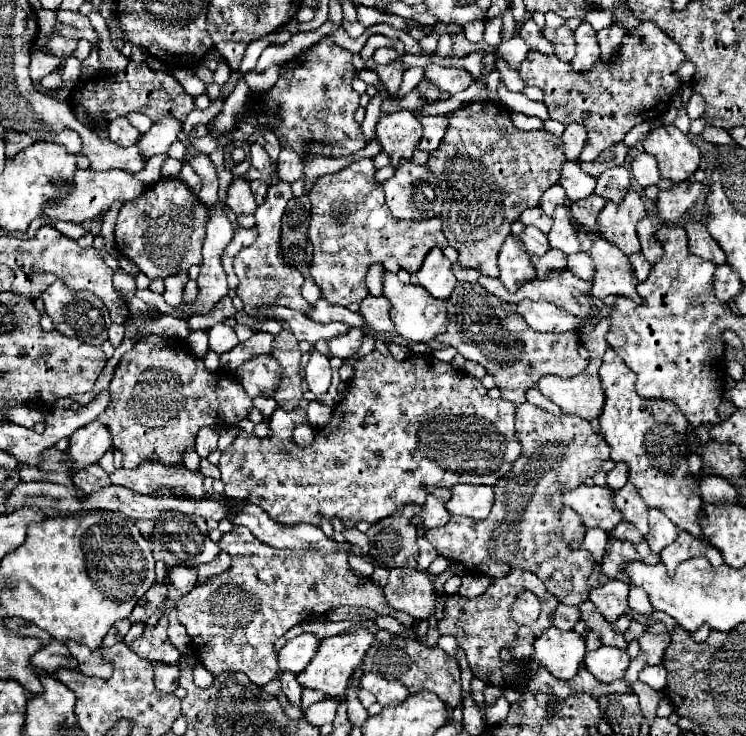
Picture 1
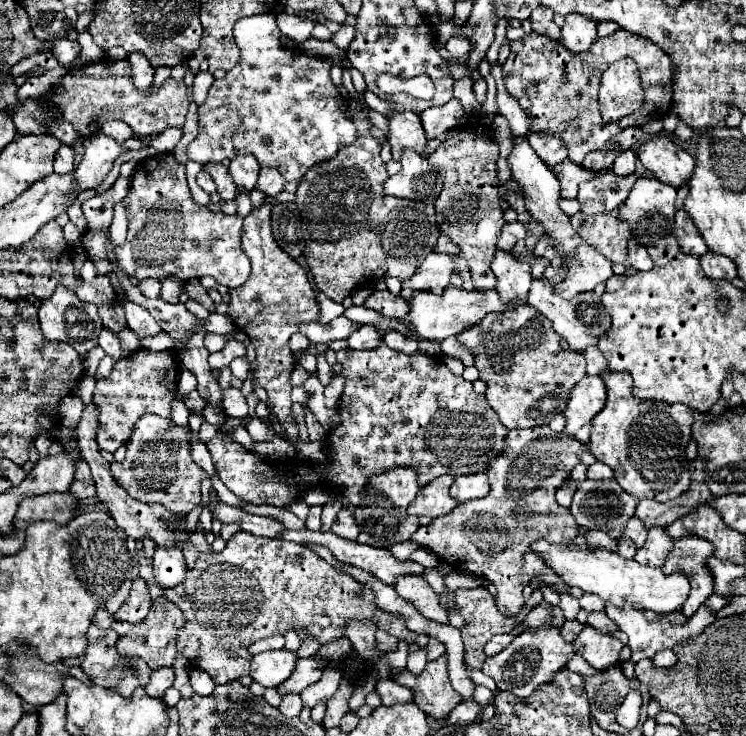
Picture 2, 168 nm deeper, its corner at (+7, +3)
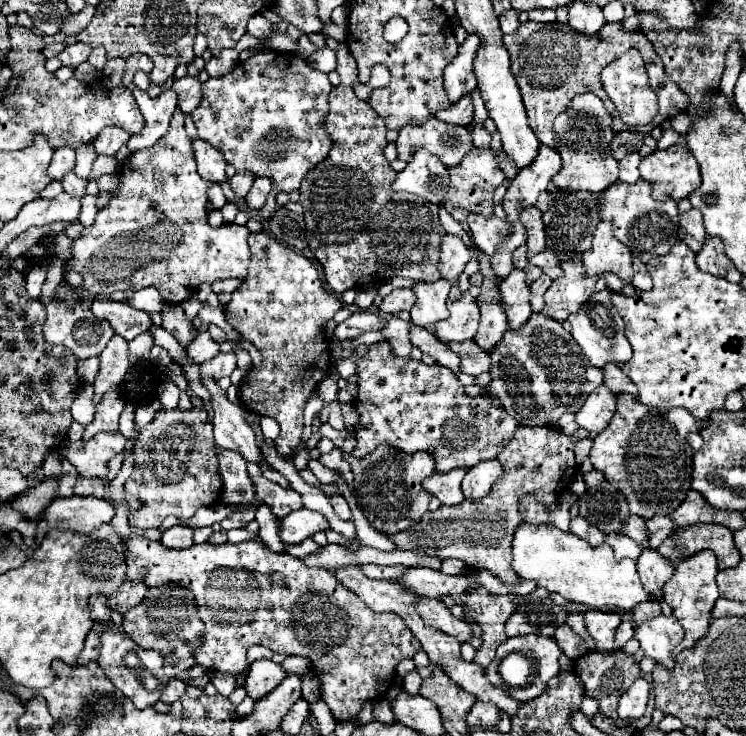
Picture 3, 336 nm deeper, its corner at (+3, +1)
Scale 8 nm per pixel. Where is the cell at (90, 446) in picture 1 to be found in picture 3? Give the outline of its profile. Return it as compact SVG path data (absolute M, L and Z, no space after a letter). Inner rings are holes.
M46 478L38 486L24 492L20 498L14 498L10 502L10 506L16 508L18 512L22 512L26 518L36 518L42 512L42 508L46 508L46 504L50 504L54 500L56 488L58 488L58 480Z

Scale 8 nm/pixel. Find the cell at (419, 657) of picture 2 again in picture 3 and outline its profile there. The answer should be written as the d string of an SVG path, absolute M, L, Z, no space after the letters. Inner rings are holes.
M418 670L406 674L406 678L404 678L404 690L406 690L406 694L418 694L420 684L422 684L422 678L420 678Z

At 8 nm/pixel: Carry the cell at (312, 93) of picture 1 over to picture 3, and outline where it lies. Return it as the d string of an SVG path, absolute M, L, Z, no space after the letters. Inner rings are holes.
M256 46L252 56L240 62L232 72L204 82L200 106L192 112L198 136L214 144L228 164L236 170L248 170L254 176L272 180L266 204L258 210L260 220L270 220L276 212L276 194L300 188L302 178L320 164L332 140L326 136L324 118L328 112L326 96L332 84L324 72L312 70L302 58L264 50Z

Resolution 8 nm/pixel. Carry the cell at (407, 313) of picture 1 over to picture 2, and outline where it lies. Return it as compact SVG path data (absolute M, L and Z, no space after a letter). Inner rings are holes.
M448 286L442 296L416 290L412 294L412 298L408 300L410 310L406 314L406 322L410 324L410 328L414 328L414 332L420 338L442 342L450 336L460 334L462 330L466 330L466 326L472 326L472 324L480 322L488 312L510 312L520 304L524 304L524 302L520 302L520 300L502 302L496 290L484 290L484 292L482 290L472 290L472 292L468 292L468 290Z

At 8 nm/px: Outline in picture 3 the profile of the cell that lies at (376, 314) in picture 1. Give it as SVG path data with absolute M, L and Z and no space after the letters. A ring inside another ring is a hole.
M412 288L392 290L388 296L384 296L380 312L384 312L384 314L398 314L400 310L410 310L414 300L416 300L416 294L412 292Z

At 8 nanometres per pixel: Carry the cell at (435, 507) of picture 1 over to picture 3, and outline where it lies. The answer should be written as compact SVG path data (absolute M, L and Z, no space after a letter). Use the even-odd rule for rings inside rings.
M456 468L456 470L450 470L446 474L440 474L440 472L434 472L430 474L422 484L424 488L436 496L442 504L448 504L448 506L456 506L464 500L464 494L462 494L462 480L466 476L468 470L464 468Z

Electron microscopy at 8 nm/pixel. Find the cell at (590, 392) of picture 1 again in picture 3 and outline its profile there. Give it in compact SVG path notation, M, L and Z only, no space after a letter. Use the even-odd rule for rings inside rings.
M598 386L584 402L584 406L576 412L578 426L590 432L602 432L616 412L616 396L608 390L608 386Z

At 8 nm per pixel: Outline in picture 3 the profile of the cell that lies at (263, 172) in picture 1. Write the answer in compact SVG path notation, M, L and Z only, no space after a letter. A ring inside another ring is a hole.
M236 172L232 178L230 178L230 186L232 186L232 190L234 190L234 194L238 196L238 198L244 198L246 196L246 192L250 192L250 184L254 182L254 174L250 174L250 172Z

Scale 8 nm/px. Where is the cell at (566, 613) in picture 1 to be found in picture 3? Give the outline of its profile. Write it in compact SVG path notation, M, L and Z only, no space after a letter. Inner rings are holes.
M534 598L522 604L506 622L506 636L522 636L522 634L544 634L552 636L554 630L564 624L566 610L556 606L550 598Z

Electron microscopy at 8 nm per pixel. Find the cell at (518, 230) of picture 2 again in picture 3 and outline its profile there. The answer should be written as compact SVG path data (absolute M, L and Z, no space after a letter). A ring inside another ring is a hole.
M468 214L466 216L466 222L468 222L468 234L470 234L470 238L488 256L494 254L496 244L500 240L504 240L506 234L510 232L508 220L506 218L498 218L498 216Z

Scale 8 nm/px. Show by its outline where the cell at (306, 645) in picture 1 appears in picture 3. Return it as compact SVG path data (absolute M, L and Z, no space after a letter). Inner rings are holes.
M256 660L250 668L244 688L252 700L260 700L266 694L270 694L284 678L286 674L280 664L272 660Z

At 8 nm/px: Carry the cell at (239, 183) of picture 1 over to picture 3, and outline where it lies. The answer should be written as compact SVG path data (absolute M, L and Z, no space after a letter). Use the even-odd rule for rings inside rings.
M192 138L192 150L194 150L194 160L198 164L198 174L204 180L218 182L218 184L226 180L226 174L224 174L226 162L210 142L202 138Z

